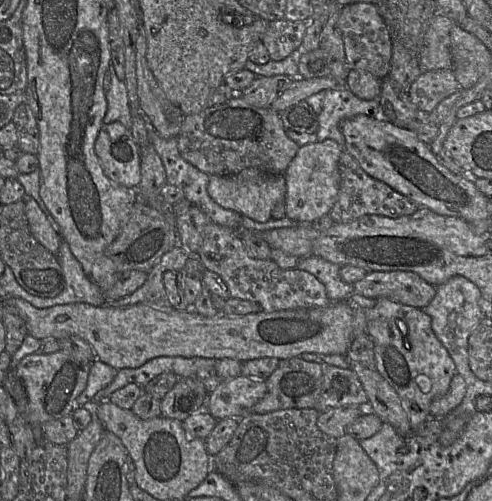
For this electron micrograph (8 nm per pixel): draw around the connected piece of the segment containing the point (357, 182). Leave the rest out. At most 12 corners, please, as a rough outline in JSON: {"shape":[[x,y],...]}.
{"shape":[[345,149],[334,224],[398,218],[418,208],[369,176]]}

